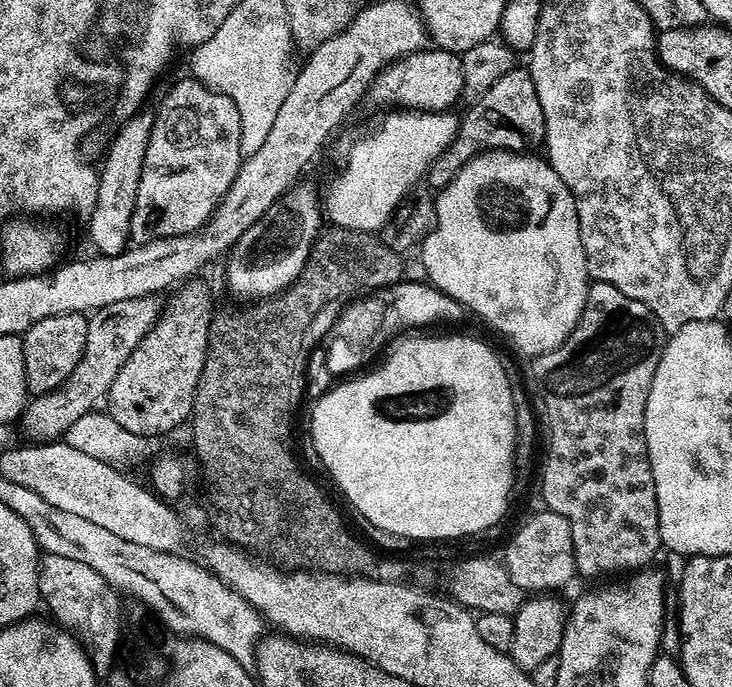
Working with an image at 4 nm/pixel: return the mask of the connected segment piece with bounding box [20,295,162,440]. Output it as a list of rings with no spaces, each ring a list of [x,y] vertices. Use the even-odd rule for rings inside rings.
[[[157,295],[127,299],[99,308],[89,317],[83,356],[71,372],[70,378],[55,390],[33,397],[21,413],[21,425],[24,424],[24,430],[32,436],[31,439],[53,440],[63,437],[74,422],[95,409],[95,403],[99,399],[101,401],[107,397],[118,370],[160,317],[162,302],[160,304],[159,300]]]

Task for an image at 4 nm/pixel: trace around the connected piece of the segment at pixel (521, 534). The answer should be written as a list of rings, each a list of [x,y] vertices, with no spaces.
[[[547,511],[529,515],[526,520],[528,521],[513,534],[512,541],[504,548],[504,569],[525,593],[548,594],[563,589],[564,584],[578,574],[574,562],[572,531],[566,518]]]

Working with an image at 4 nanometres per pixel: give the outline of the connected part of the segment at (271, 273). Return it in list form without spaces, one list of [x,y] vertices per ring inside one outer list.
[[[300,187],[289,188],[227,253],[228,288],[236,296],[245,296],[245,301],[256,302],[289,288],[306,266],[312,243],[322,231],[322,204]]]

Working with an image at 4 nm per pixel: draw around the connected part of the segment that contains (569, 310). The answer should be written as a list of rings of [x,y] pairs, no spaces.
[[[479,152],[434,199],[436,226],[418,248],[430,283],[497,328],[527,358],[562,346],[582,318],[590,277],[574,198],[547,159],[524,152]]]

